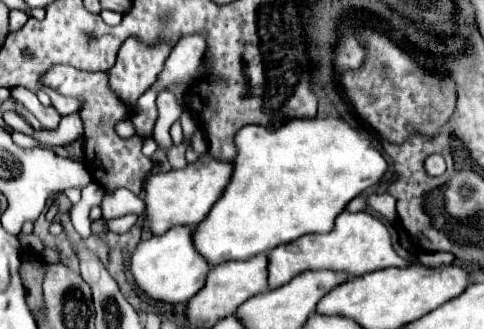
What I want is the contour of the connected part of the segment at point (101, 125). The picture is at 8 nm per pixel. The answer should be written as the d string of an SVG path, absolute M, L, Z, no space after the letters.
M55 65L53 69L49 69L45 73L45 77L41 81L61 95L81 99L79 115L83 119L85 137L87 137L83 161L85 161L87 169L91 171L93 179L109 191L113 191L117 187L125 187L125 189L133 191L135 195L139 195L139 191L143 189L143 181L153 167L153 161L141 153L141 145L143 145L141 137L131 137L131 139L117 137L115 124L121 119L129 119L131 109L127 105L121 105L121 101L117 101L117 97L113 97L105 89L107 73L87 73L87 71L79 71L71 65Z

